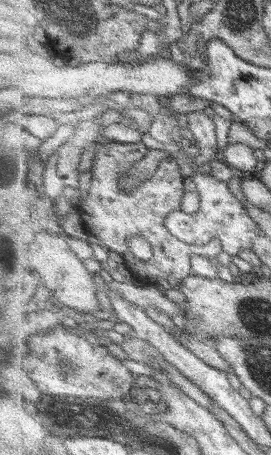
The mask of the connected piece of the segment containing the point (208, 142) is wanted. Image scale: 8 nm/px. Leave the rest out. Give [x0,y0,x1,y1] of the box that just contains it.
[188,112,222,164]

